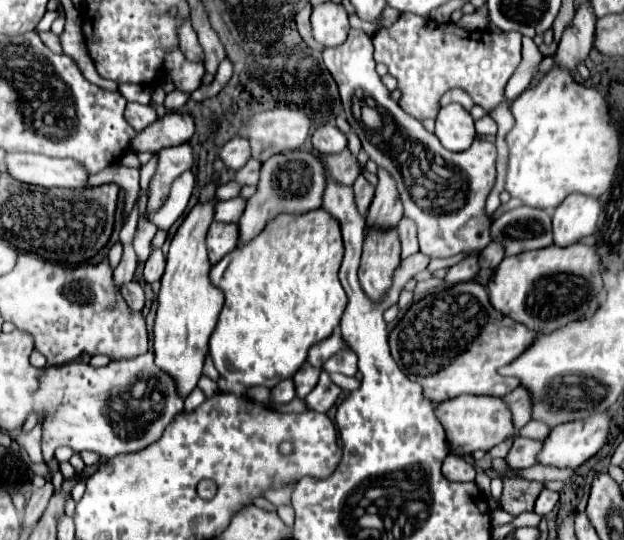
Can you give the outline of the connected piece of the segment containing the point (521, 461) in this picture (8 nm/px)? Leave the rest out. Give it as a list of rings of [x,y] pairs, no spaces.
[[[519,435],[519,439],[513,441],[513,447],[507,453],[505,461],[515,469],[527,469],[527,467],[537,465],[537,455],[541,449],[543,449],[543,441],[527,439]]]

